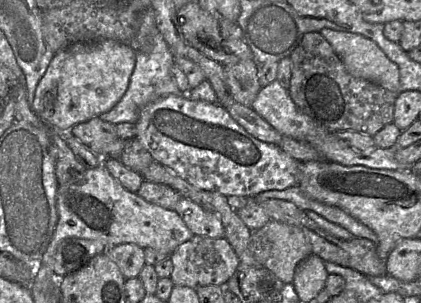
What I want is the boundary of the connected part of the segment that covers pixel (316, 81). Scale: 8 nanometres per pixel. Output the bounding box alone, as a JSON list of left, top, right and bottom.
[288,32,397,136]

